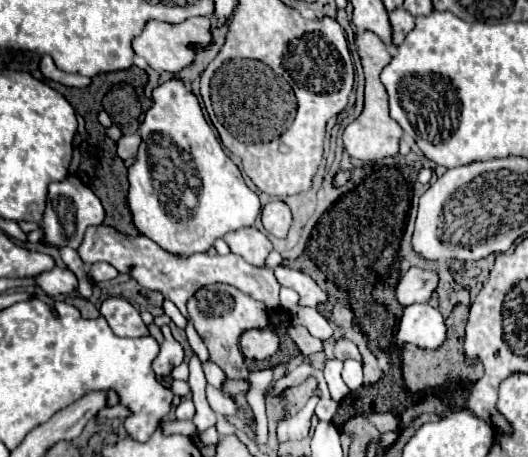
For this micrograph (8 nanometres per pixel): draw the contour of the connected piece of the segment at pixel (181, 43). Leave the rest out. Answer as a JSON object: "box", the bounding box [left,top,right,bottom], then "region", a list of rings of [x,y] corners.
{"box":[134,17,212,73],"region":[[[194,17],[194,19],[186,19],[182,23],[162,23],[162,21],[150,21],[146,23],[144,31],[134,37],[134,53],[144,57],[148,61],[148,65],[156,71],[168,71],[168,73],[178,73],[182,67],[186,67],[188,63],[192,63],[194,59],[194,51],[188,49],[190,43],[198,45],[198,47],[206,47],[212,41],[212,27],[210,27],[210,19],[208,17]]]}

